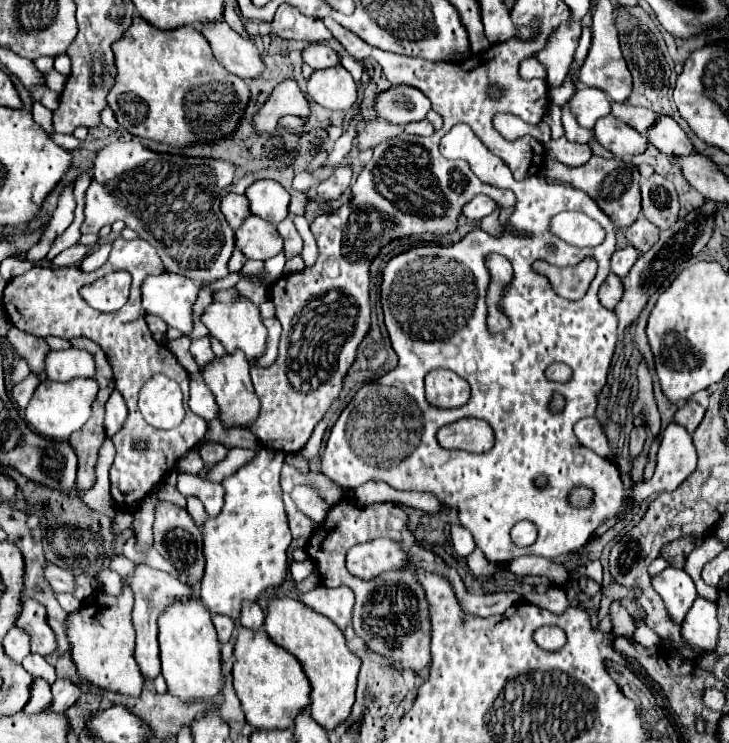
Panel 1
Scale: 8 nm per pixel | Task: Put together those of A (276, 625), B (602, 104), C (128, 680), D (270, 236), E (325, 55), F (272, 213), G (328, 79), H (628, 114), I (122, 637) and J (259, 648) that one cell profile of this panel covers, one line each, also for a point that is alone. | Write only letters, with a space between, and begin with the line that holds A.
A
B
C I
D
E
F
G
H
J

